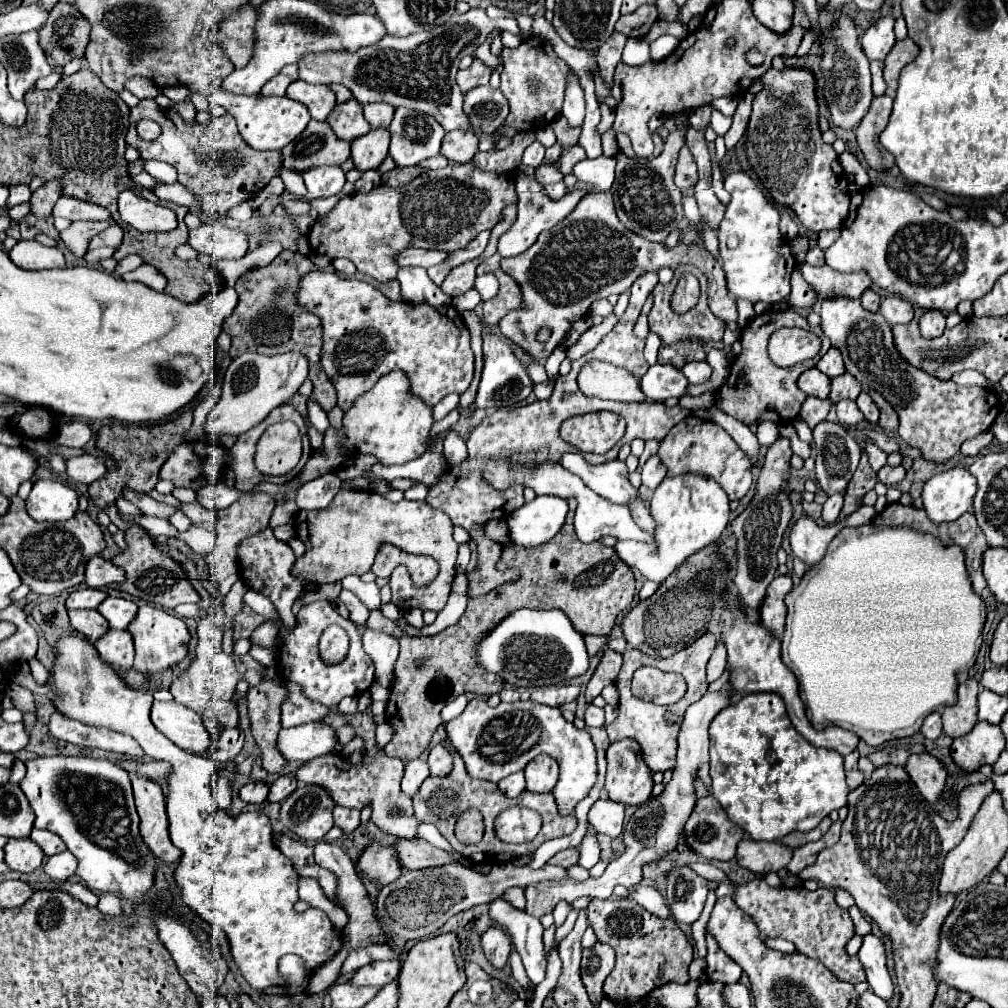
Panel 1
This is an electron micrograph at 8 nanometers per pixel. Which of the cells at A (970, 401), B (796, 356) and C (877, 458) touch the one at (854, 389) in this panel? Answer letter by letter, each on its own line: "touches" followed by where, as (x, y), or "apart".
A: touches (855, 379)
B: apart
C: apart

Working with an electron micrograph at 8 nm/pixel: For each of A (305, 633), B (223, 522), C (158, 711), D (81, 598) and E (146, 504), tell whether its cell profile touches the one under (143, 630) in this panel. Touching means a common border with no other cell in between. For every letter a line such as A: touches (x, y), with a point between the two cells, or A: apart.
A: apart
B: apart
C: apart
D: apart
E: apart

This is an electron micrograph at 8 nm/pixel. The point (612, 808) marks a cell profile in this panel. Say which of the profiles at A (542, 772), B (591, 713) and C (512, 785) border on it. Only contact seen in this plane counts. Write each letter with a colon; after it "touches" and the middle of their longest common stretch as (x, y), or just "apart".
A: apart
B: apart
C: apart

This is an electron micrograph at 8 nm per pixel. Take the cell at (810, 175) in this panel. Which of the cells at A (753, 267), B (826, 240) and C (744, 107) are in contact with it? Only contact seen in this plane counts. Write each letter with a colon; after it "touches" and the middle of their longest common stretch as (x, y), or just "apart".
A: touches (775, 203)
B: touches (828, 229)
C: touches (749, 115)

